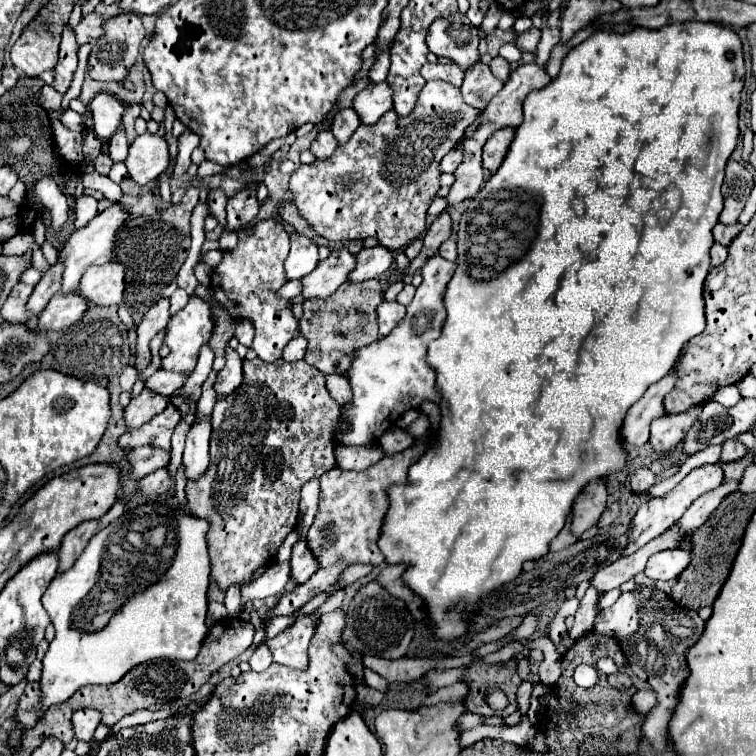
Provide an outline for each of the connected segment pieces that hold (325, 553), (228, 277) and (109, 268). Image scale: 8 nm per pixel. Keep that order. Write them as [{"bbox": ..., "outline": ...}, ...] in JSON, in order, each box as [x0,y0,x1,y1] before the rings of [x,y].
[{"bbox":[308,441,428,567],"outline":[[[416,441],[414,447],[408,447],[392,457],[384,457],[378,463],[374,463],[372,467],[364,469],[364,471],[344,471],[340,467],[334,467],[332,471],[324,473],[320,477],[320,507],[318,513],[314,517],[314,523],[308,531],[308,547],[312,549],[312,553],[316,555],[316,559],[320,561],[322,567],[328,567],[332,563],[336,563],[336,559],[348,563],[370,563],[374,567],[384,563],[384,553],[378,547],[378,537],[384,525],[384,515],[390,507],[388,501],[388,489],[392,485],[406,485],[408,483],[408,469],[412,463],[416,463],[428,449],[428,441]]]},{"bbox":[210,237,298,361],"outline":[[[246,237],[240,239],[232,251],[222,255],[222,261],[214,267],[210,275],[212,299],[228,311],[232,319],[252,321],[256,335],[252,349],[264,361],[276,361],[282,357],[284,345],[294,337],[298,329],[298,319],[292,313],[290,301],[278,297],[278,289],[288,283],[284,275],[284,261],[290,251],[288,237]]]},{"bbox":[80,261,124,305],"outline":[[[118,261],[90,267],[80,281],[80,295],[92,305],[118,305],[124,293],[124,267]]]}]

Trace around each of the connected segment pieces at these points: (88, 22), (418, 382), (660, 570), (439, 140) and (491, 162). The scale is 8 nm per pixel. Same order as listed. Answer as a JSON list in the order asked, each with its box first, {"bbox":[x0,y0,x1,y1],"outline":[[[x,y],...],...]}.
[{"bbox":[74,19,106,45],"outline":[[[82,19],[74,29],[76,41],[80,45],[92,43],[92,37],[100,37],[104,33],[104,23],[106,23],[106,19]]]},{"bbox":[336,255,456,445],"outline":[[[432,255],[422,267],[422,285],[416,289],[412,303],[406,307],[406,317],[398,327],[380,341],[362,347],[354,353],[354,363],[348,369],[348,381],[352,387],[352,405],[342,409],[342,421],[350,421],[348,433],[336,433],[338,445],[366,445],[376,443],[380,435],[390,429],[392,423],[410,409],[418,409],[422,401],[440,403],[440,393],[436,391],[436,373],[426,363],[428,341],[440,337],[446,311],[444,311],[444,291],[450,277],[456,271],[456,263],[446,261],[440,255]]]},{"bbox":[646,549,692,581],"outline":[[[668,549],[654,553],[646,563],[646,575],[654,581],[672,581],[676,579],[692,561],[692,555],[688,549]]]},{"bbox":[290,81,480,251],"outline":[[[426,81],[426,85],[422,87],[422,91],[420,91],[420,95],[418,95],[416,107],[412,109],[412,115],[402,117],[402,115],[396,115],[396,111],[388,111],[384,117],[378,119],[378,123],[374,123],[374,125],[360,125],[360,127],[354,131],[354,135],[348,139],[348,143],[342,143],[342,145],[336,147],[336,151],[334,151],[334,155],[332,155],[330,159],[318,159],[318,161],[314,161],[314,163],[310,163],[310,165],[300,165],[300,167],[292,173],[292,177],[290,177],[290,191],[292,191],[294,197],[296,197],[296,199],[294,199],[294,205],[300,209],[300,215],[316,229],[316,233],[322,235],[322,237],[328,239],[328,241],[350,241],[350,239],[362,241],[362,239],[366,239],[366,237],[374,237],[374,239],[380,241],[380,245],[384,245],[384,247],[388,247],[388,249],[392,249],[392,251],[402,249],[402,247],[406,247],[410,241],[414,241],[414,239],[426,229],[426,211],[428,211],[430,203],[436,199],[438,189],[440,189],[440,175],[442,175],[442,171],[440,171],[440,161],[442,161],[442,157],[462,139],[464,129],[474,123],[474,119],[478,117],[478,113],[480,113],[478,109],[474,109],[474,107],[470,107],[470,105],[464,103],[462,93],[460,93],[458,87],[454,87],[454,85],[446,83],[446,81]]]},{"bbox":[482,127,516,173],"outline":[[[512,127],[498,129],[486,141],[486,145],[484,145],[484,157],[482,157],[482,167],[484,169],[488,169],[490,173],[494,173],[502,165],[502,159],[506,157],[508,147],[514,141],[514,133],[516,133],[516,129],[512,129]]]}]

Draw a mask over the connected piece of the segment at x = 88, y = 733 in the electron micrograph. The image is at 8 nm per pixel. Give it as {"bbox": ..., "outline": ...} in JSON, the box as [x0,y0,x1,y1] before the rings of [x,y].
{"bbox":[72,709,100,741],"outline":[[[80,709],[72,717],[72,725],[76,731],[76,739],[92,741],[96,727],[100,725],[100,711],[96,709]]]}

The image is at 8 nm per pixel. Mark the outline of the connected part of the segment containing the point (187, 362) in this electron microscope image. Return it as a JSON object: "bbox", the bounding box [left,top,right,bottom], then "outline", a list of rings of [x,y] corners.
{"bbox":[161,297,214,375],"outline":[[[190,297],[188,305],[170,319],[168,323],[168,335],[164,339],[164,343],[170,347],[168,356],[162,359],[161,367],[169,371],[176,371],[176,373],[184,373],[190,375],[196,367],[198,355],[200,355],[200,347],[206,345],[210,341],[212,329],[214,329],[214,313],[212,313],[212,305],[210,301],[204,301],[200,297]]]}

